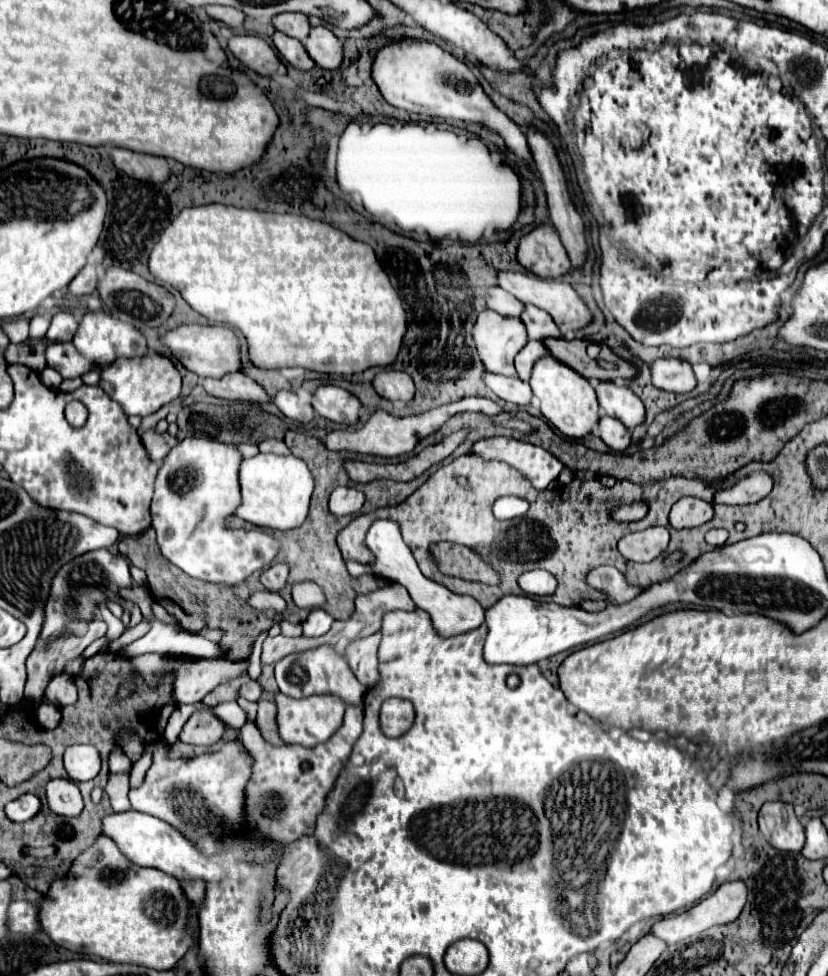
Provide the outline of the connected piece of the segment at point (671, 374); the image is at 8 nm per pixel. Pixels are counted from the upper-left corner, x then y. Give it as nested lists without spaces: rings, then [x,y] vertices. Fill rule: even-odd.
[[[655,359],[649,363],[651,369],[651,383],[657,389],[673,391],[673,393],[687,393],[695,387],[695,375],[689,363],[681,359]]]

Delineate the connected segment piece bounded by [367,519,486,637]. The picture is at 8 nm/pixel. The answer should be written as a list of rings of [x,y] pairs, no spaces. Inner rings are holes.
[[[379,519],[371,525],[369,533],[367,533],[367,547],[373,551],[375,555],[375,565],[371,567],[373,573],[379,577],[385,577],[389,581],[395,581],[395,583],[401,583],[411,599],[417,603],[417,607],[421,607],[423,611],[429,613],[431,621],[433,621],[433,627],[435,631],[439,633],[439,637],[457,637],[461,633],[467,633],[467,631],[478,628],[485,619],[485,609],[469,595],[457,595],[453,591],[449,591],[447,587],[435,583],[433,579],[427,579],[415,559],[413,559],[413,553],[411,549],[405,545],[405,541],[401,539],[401,533],[399,533],[399,525],[395,521],[385,521],[385,519]]]

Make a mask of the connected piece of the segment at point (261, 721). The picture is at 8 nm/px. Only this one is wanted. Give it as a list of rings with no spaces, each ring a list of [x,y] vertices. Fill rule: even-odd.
[[[259,701],[259,713],[257,713],[257,725],[263,737],[273,745],[283,745],[275,733],[275,705],[269,701]]]

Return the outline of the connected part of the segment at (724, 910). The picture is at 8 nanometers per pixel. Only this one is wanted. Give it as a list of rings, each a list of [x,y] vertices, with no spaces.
[[[731,881],[731,883],[723,883],[713,895],[709,895],[707,899],[703,899],[701,903],[693,905],[691,909],[679,913],[679,915],[669,915],[669,917],[663,917],[661,921],[657,921],[653,927],[651,927],[651,935],[653,937],[659,937],[661,941],[665,941],[665,945],[675,945],[687,937],[693,937],[693,935],[699,935],[715,925],[727,925],[731,921],[735,921],[745,905],[745,899],[747,899],[747,889],[745,889],[745,883],[743,881]]]

